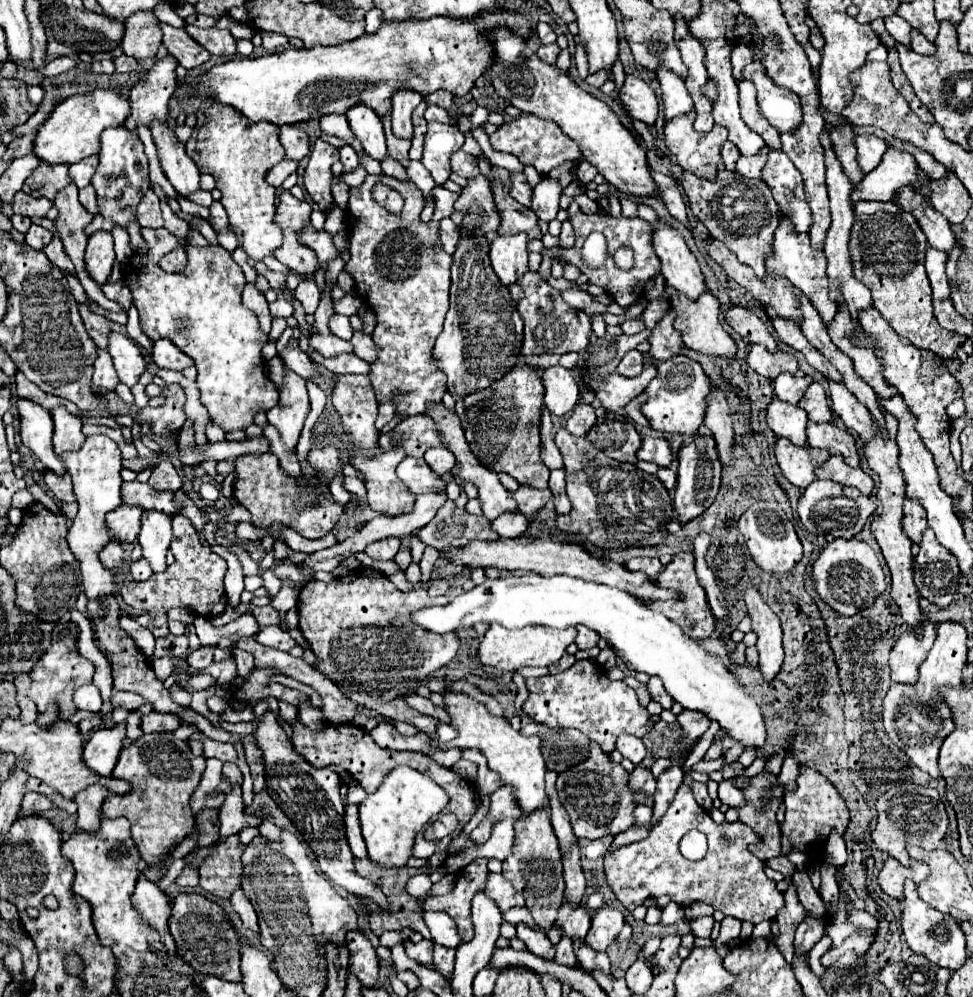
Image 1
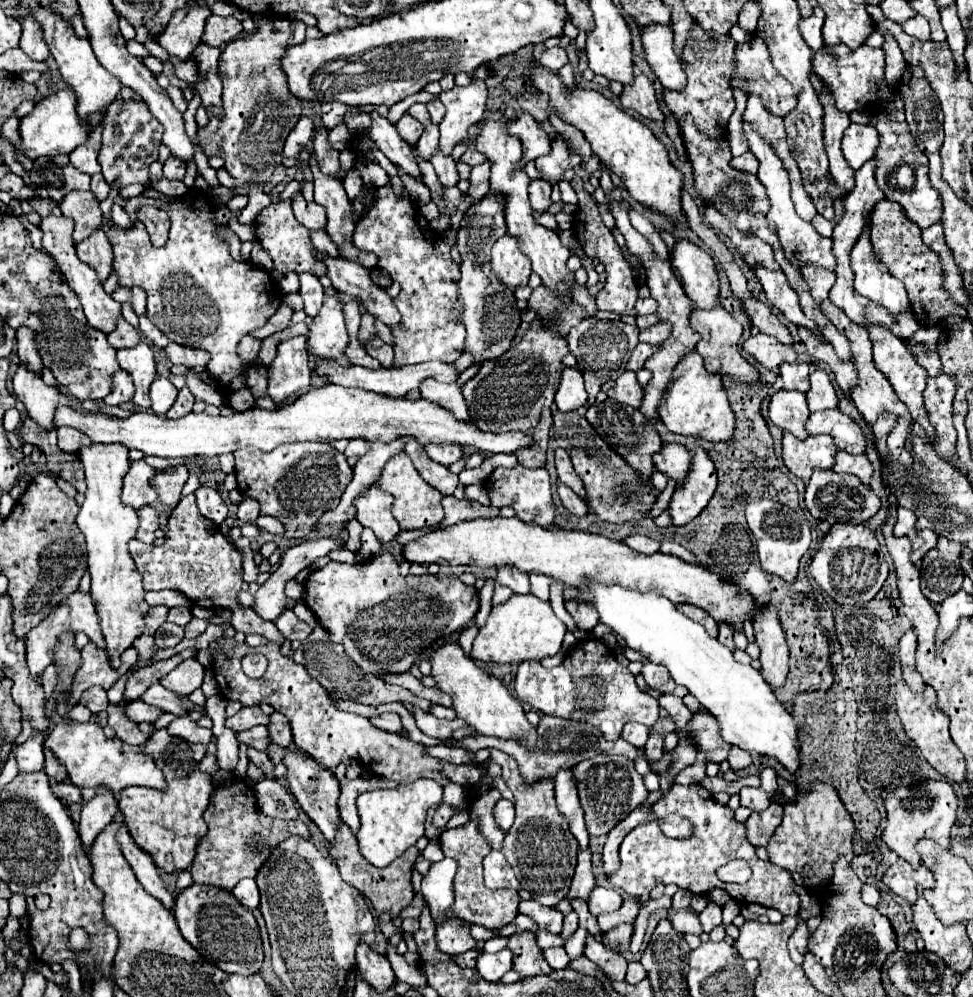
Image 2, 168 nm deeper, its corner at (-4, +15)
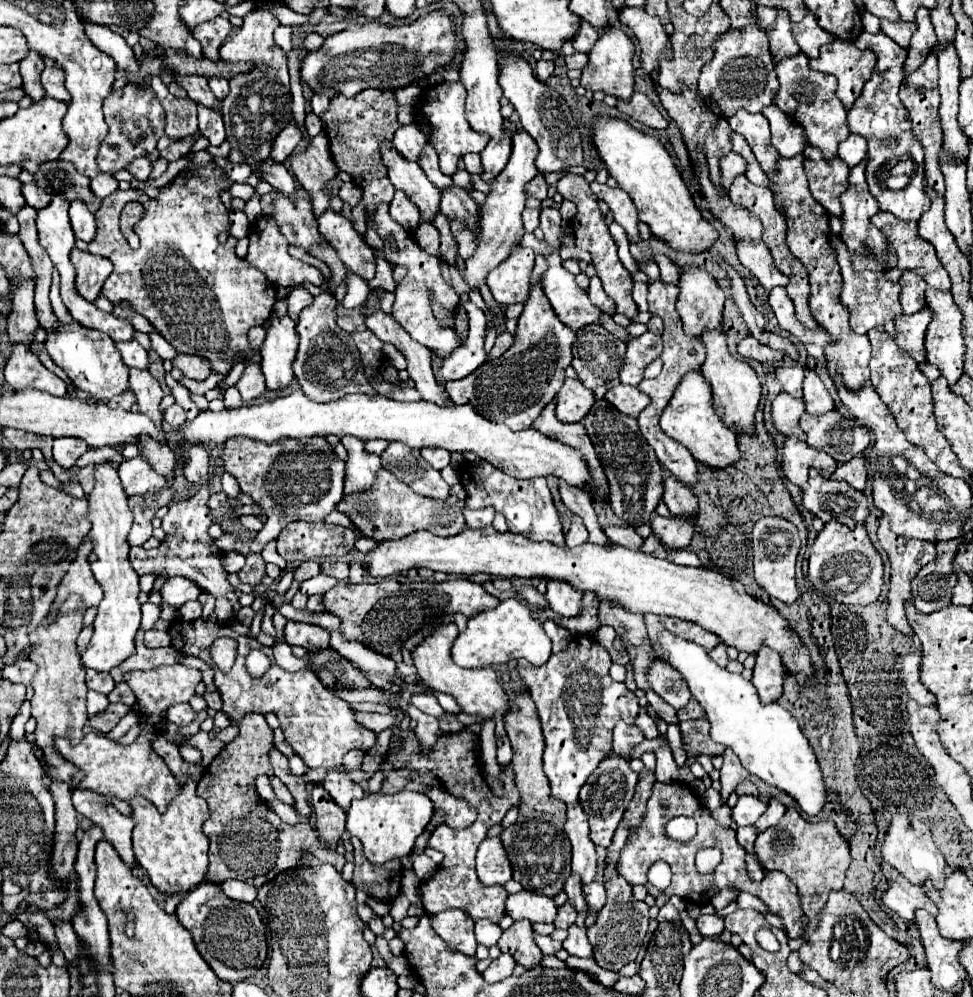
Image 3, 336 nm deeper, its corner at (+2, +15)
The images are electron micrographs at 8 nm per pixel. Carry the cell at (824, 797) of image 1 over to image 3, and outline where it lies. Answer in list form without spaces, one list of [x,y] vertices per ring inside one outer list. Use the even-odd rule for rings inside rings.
[[[787,808],[783,820],[777,826],[767,828],[755,842],[755,854],[763,868],[779,870],[799,888],[803,912],[809,916],[809,934],[817,928],[819,912],[823,910],[829,892],[843,888],[845,872],[849,868],[849,844],[839,836],[839,830],[831,820],[809,822],[795,808]]]

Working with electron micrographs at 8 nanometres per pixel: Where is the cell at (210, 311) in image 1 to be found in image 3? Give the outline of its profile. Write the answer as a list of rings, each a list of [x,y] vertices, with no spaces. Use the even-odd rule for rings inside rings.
[[[213,162],[197,170],[197,174],[181,172],[173,182],[161,188],[157,198],[149,198],[143,190],[115,190],[111,196],[103,198],[97,210],[97,236],[89,242],[89,252],[105,256],[113,262],[113,272],[103,284],[103,294],[115,304],[127,300],[139,314],[143,314],[153,328],[183,354],[199,354],[211,362],[211,370],[225,374],[233,356],[245,356],[249,350],[247,332],[253,326],[265,324],[273,312],[275,286],[253,268],[247,260],[235,254],[235,236],[227,234],[221,242],[221,232],[229,232],[227,208],[219,200],[219,192],[229,188],[229,180],[221,168]],[[127,202],[141,202],[147,210],[141,222],[135,224],[135,234],[141,238],[139,250],[133,250],[119,228],[119,214]]]

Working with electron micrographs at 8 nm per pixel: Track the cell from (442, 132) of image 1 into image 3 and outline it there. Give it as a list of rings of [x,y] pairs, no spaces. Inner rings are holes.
[[[451,184],[441,192],[441,212],[447,218],[457,218],[461,220],[469,230],[477,230],[477,220],[479,220],[479,204],[475,204],[469,194],[461,188]]]

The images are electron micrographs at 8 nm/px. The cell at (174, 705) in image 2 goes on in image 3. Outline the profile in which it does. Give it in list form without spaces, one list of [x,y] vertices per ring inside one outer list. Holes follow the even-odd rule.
[[[187,702],[183,704],[173,704],[173,708],[167,708],[167,720],[175,722],[177,726],[185,726],[195,718],[195,712]]]

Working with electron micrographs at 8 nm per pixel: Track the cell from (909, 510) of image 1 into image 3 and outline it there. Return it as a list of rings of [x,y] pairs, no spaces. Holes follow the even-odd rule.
[[[887,516],[881,518],[879,530],[877,530],[877,538],[881,542],[881,546],[885,548],[889,562],[891,562],[891,584],[889,584],[889,608],[887,608],[887,620],[889,624],[893,624],[899,632],[903,634],[911,634],[911,626],[905,618],[905,608],[903,602],[911,598],[911,580],[913,576],[919,572],[919,568],[923,568],[927,564],[927,560],[935,558],[935,544],[933,542],[925,542],[925,540],[911,540],[911,538],[903,538],[903,536],[895,536],[895,532],[891,532],[891,524],[887,520]]]

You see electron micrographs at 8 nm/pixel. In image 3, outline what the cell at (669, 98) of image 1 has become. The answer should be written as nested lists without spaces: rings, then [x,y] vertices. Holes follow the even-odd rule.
[[[623,8],[619,18],[625,26],[633,30],[641,44],[641,62],[643,70],[651,76],[657,74],[661,58],[671,58],[669,36],[663,30],[659,16],[649,16],[643,8]]]

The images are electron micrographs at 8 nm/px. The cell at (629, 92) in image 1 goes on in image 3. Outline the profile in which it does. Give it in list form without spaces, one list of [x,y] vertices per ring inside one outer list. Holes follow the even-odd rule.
[[[635,92],[629,102],[617,100],[617,108],[649,128],[657,128],[657,130],[667,128],[667,120],[661,116],[661,112],[651,104],[651,100],[643,92]]]

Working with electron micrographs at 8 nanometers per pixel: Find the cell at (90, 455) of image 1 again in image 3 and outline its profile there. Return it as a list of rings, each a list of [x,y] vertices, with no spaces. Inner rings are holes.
[[[111,460],[95,464],[95,488],[87,496],[87,502],[87,520],[91,522],[89,536],[93,538],[93,554],[97,558],[91,562],[91,572],[103,588],[105,596],[97,608],[97,616],[93,622],[93,638],[83,652],[83,666],[93,668],[97,672],[109,672],[135,652],[133,640],[141,624],[141,604],[137,600],[139,574],[131,568],[127,544],[127,532],[131,530],[131,508],[127,506],[127,494],[121,486],[117,466]]]

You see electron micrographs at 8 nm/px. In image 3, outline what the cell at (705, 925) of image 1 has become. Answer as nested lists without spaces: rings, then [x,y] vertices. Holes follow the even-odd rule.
[[[701,914],[697,918],[697,928],[701,932],[701,936],[719,936],[723,932],[723,918],[715,916],[715,914]]]

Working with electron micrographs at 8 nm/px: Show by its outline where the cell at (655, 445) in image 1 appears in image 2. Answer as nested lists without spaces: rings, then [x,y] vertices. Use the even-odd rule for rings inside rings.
[[[663,444],[661,452],[653,456],[655,468],[665,474],[667,478],[675,480],[677,486],[681,486],[689,474],[689,464],[691,464],[691,454],[687,452],[685,446],[681,444]]]

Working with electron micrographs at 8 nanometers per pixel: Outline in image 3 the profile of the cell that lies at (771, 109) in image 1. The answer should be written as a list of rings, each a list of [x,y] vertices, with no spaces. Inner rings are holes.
[[[753,24],[745,28],[729,28],[725,36],[715,42],[715,56],[703,66],[699,78],[699,92],[703,94],[707,106],[713,114],[731,118],[739,108],[753,114],[775,104],[779,90],[779,80],[775,74],[775,64],[769,54],[769,40],[765,32]]]

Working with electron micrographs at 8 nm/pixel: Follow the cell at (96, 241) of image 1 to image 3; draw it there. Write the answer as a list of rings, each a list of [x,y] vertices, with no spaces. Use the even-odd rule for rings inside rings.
[[[79,248],[71,250],[71,262],[77,270],[77,290],[83,298],[87,300],[95,300],[101,292],[103,282],[107,280],[107,276],[113,270],[111,260],[103,258],[103,256],[95,256],[91,252],[83,252]]]

